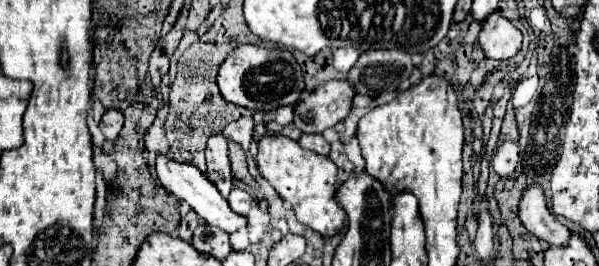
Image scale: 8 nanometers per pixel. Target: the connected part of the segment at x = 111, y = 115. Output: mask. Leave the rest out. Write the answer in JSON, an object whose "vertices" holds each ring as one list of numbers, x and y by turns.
{"vertices":[[106,110,106,114,102,116,102,122,100,122,100,130,104,132,106,140,112,140,120,134,122,122,124,122,124,116,120,110]]}

